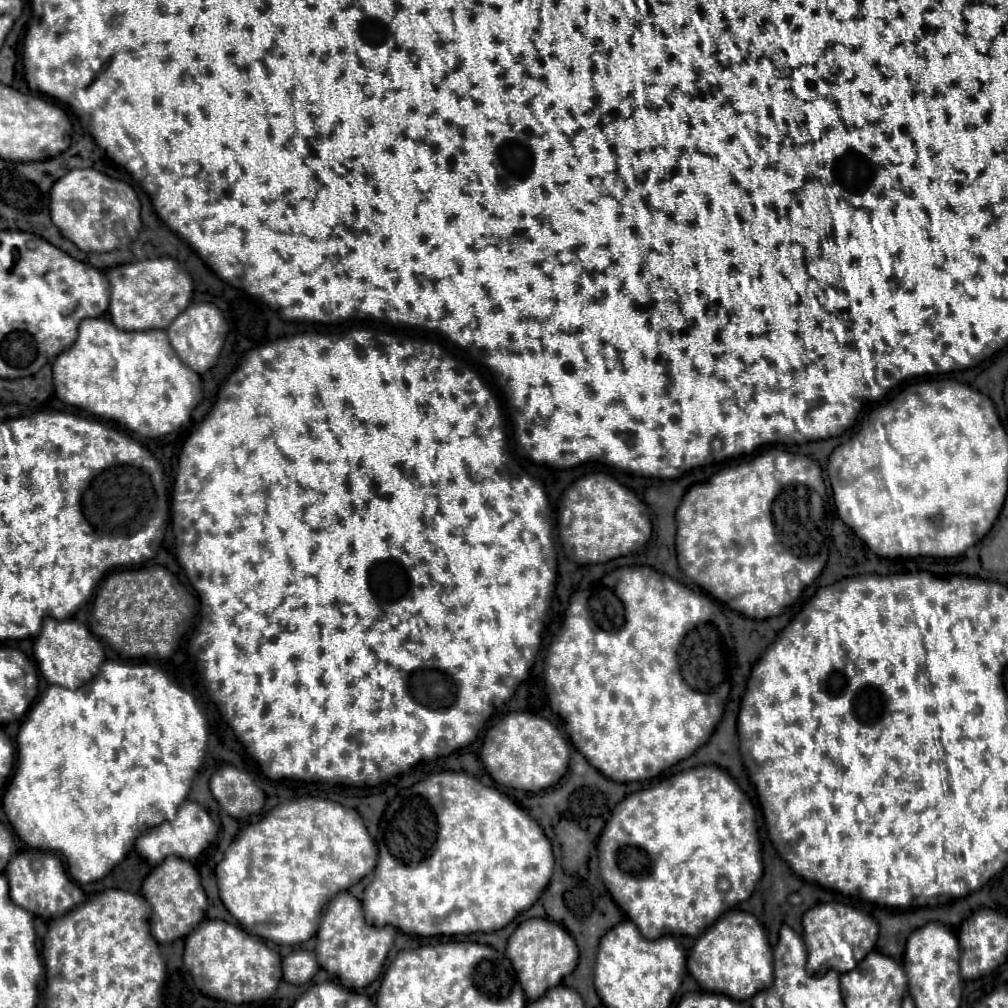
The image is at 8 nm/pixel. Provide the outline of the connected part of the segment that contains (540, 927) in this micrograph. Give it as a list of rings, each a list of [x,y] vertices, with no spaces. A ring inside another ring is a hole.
[[[531,918],[509,936],[505,956],[515,966],[515,972],[519,974],[519,982],[527,994],[529,1000],[539,1000],[549,988],[555,988],[561,984],[561,980],[571,974],[577,966],[579,950],[571,934],[557,922],[551,922],[547,918]]]

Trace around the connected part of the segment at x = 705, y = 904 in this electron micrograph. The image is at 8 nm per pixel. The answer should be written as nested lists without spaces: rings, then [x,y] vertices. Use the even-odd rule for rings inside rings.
[[[699,766],[699,768],[691,768],[685,770],[669,780],[661,780],[659,784],[647,788],[647,790],[639,790],[635,794],[625,796],[613,810],[607,826],[603,828],[603,834],[599,838],[597,844],[599,850],[599,874],[601,880],[605,882],[605,888],[609,890],[609,894],[613,896],[613,900],[617,902],[617,906],[629,916],[631,922],[635,922],[641,930],[641,934],[649,940],[661,938],[661,936],[699,936],[701,932],[705,932],[725,910],[749,900],[749,896],[755,890],[755,884],[759,882],[759,878],[763,876],[763,862],[761,862],[761,846],[759,846],[759,836],[757,836],[757,828],[755,828],[755,810],[749,802],[749,798],[745,796],[745,792],[737,786],[737,782],[729,776],[729,772],[725,772],[719,766]],[[721,878],[727,878],[731,882],[731,890],[729,894],[723,894],[717,888],[717,882]]]

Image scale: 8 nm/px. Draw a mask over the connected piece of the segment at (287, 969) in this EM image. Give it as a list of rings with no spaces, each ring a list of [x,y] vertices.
[[[295,950],[283,958],[283,980],[289,984],[307,984],[319,970],[313,952]]]

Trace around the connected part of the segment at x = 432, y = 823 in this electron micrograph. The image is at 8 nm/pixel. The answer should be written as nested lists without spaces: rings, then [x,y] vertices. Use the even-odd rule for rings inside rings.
[[[467,772],[432,773],[389,802],[379,824],[381,836],[377,836],[381,858],[377,860],[373,882],[365,888],[363,896],[365,920],[371,926],[383,928],[391,924],[413,936],[495,932],[537,902],[551,880],[555,864],[547,836],[509,796],[501,794],[497,788],[475,784],[473,780],[477,778]]]

